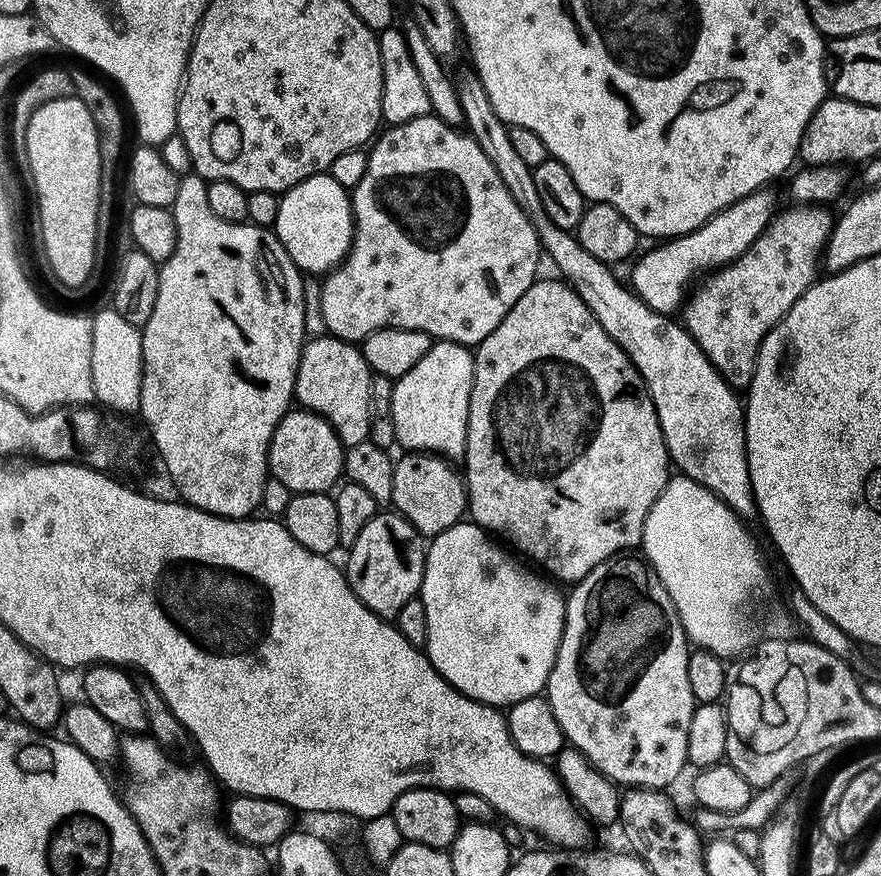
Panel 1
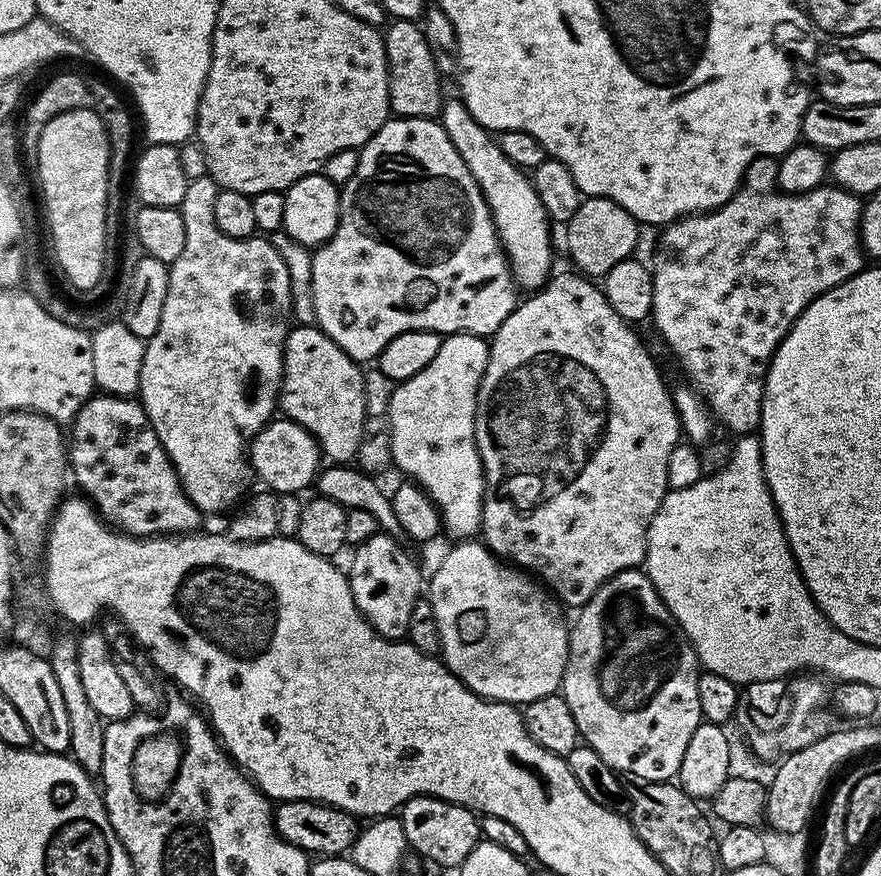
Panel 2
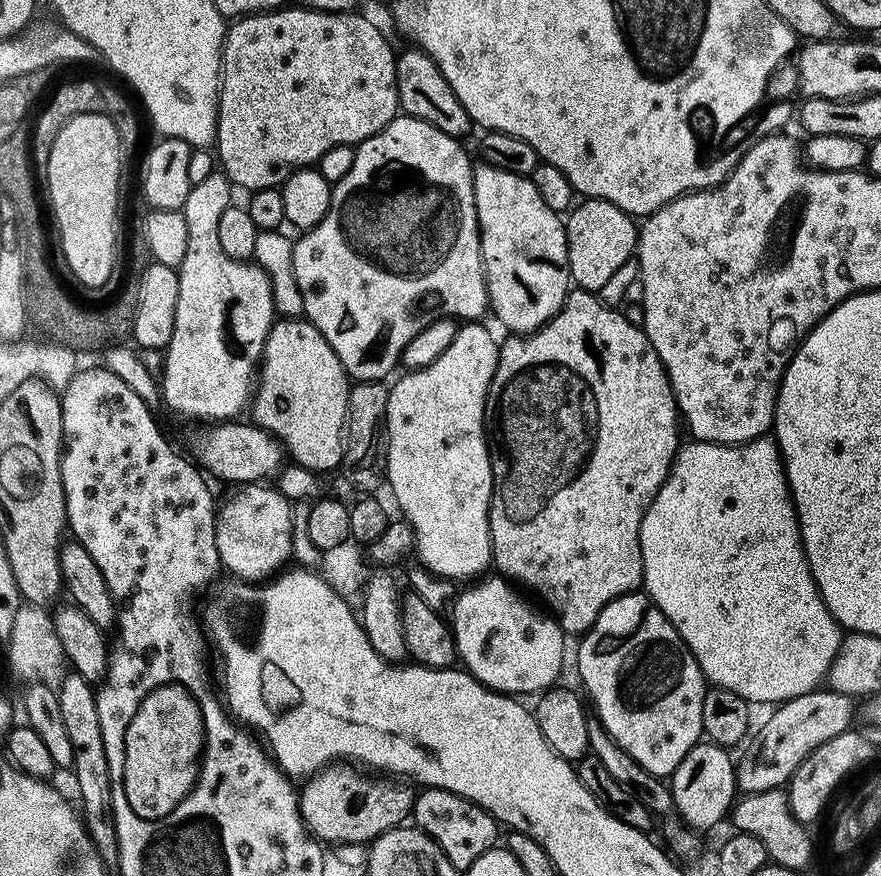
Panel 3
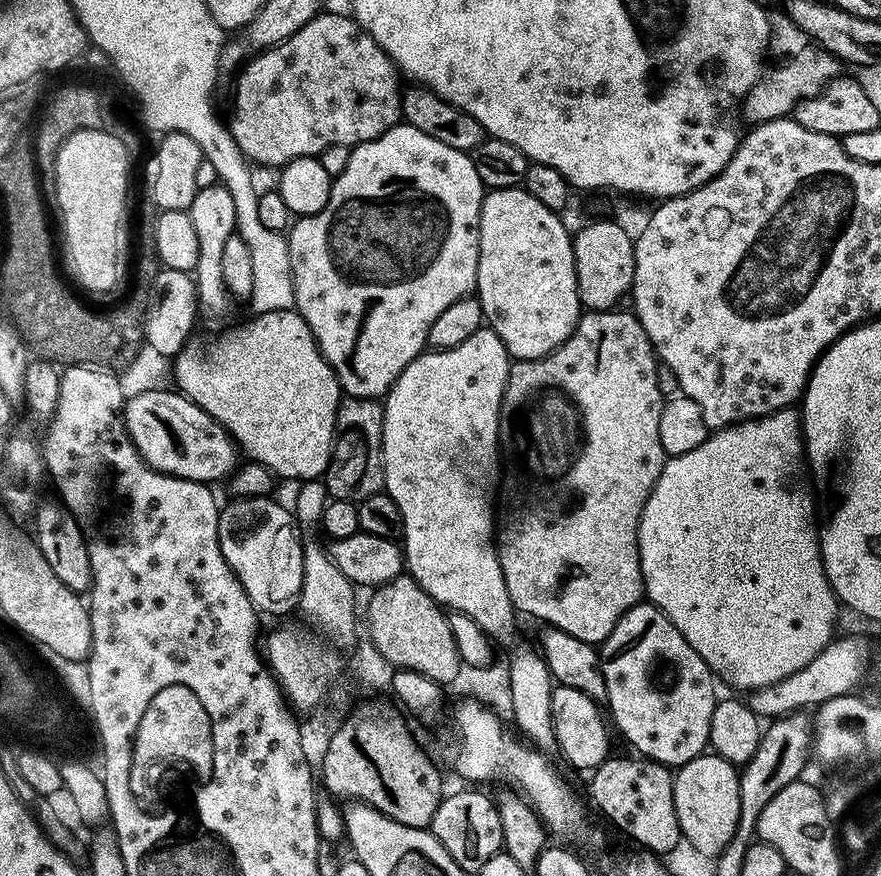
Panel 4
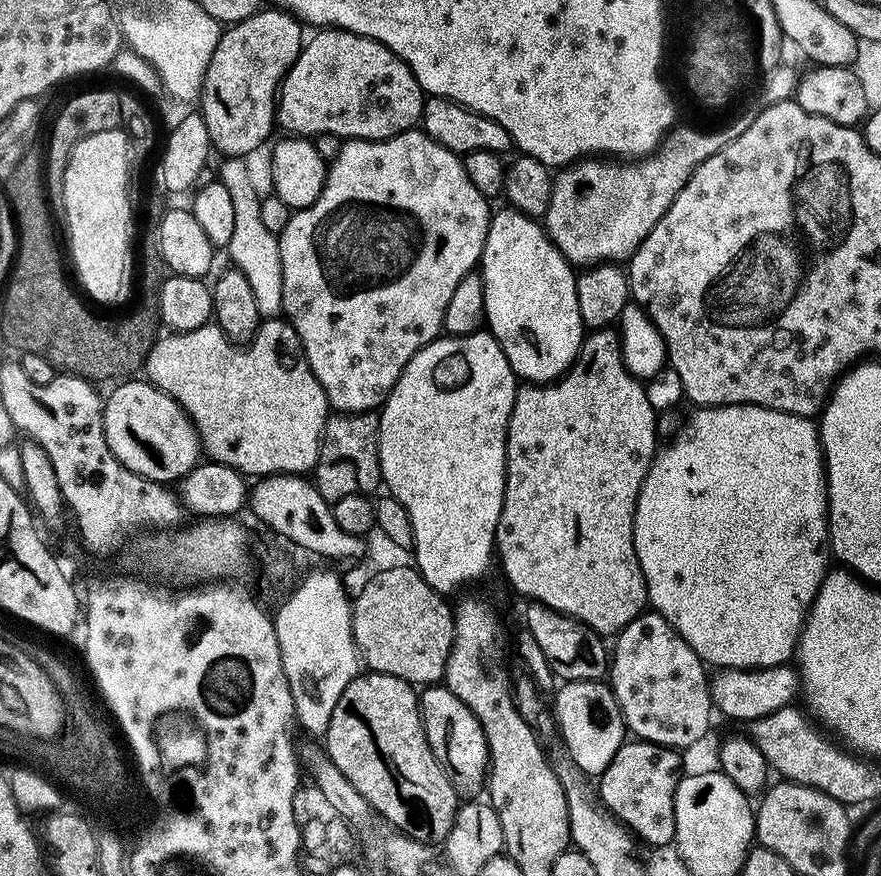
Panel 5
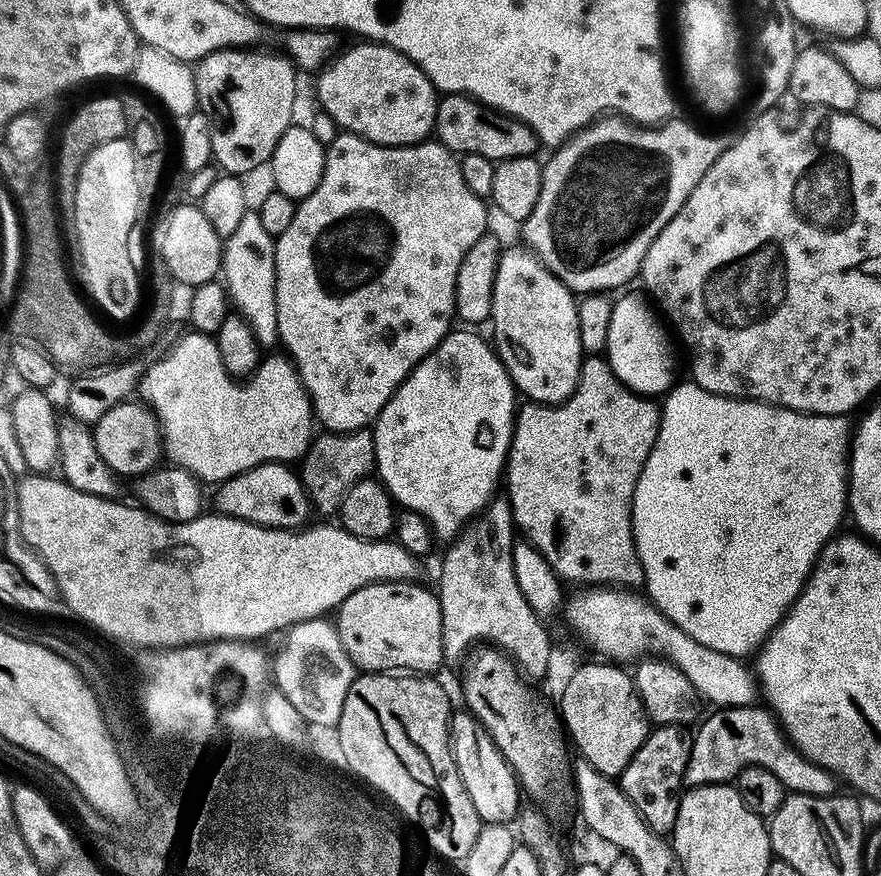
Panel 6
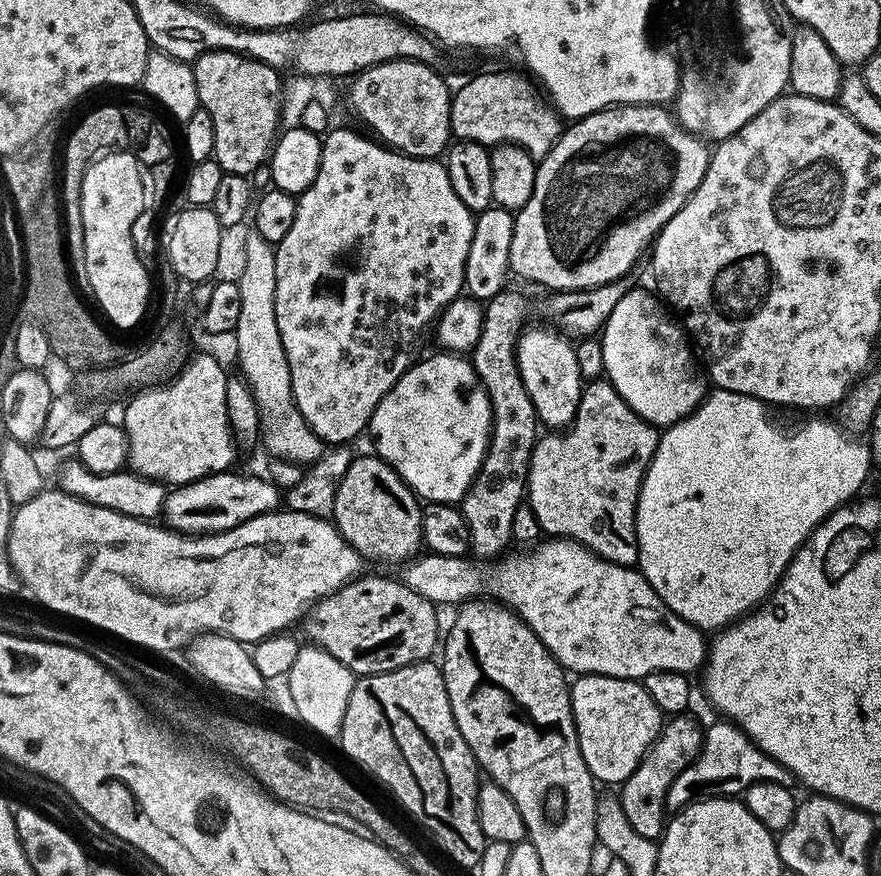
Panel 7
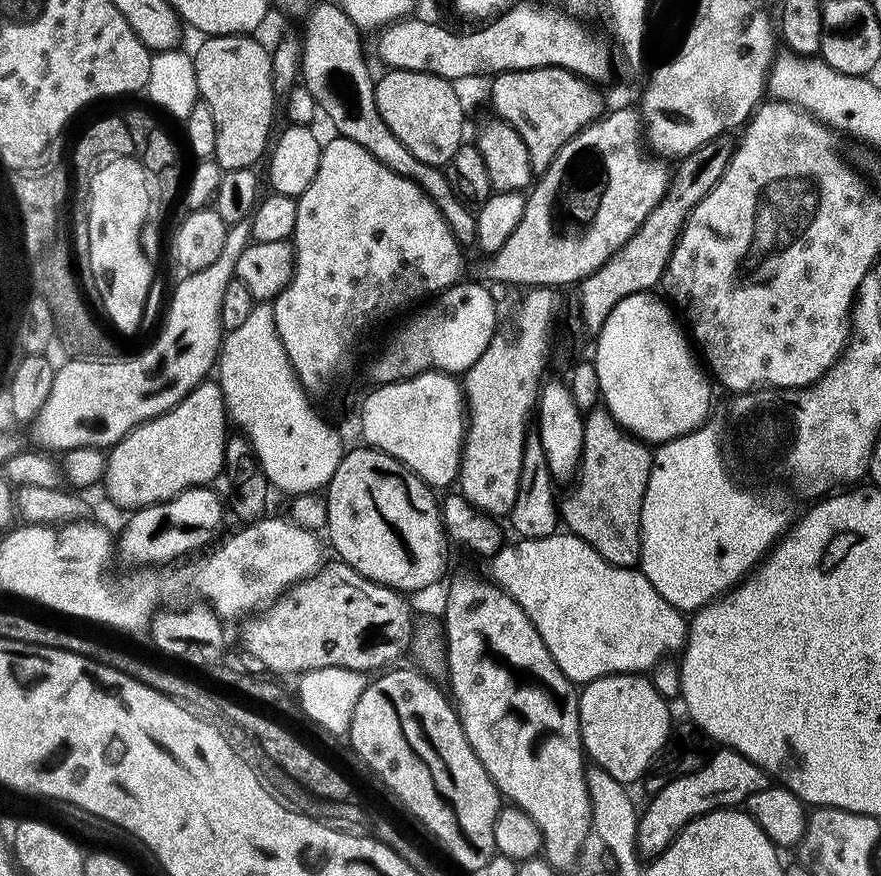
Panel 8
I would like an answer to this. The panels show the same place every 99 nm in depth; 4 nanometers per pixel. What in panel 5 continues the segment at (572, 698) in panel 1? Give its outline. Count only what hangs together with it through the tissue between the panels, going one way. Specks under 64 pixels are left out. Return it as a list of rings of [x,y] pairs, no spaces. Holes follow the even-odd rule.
[[[652,610],[647,614],[641,615],[640,618],[630,623],[621,631],[615,639],[616,648],[613,647],[610,656],[610,687],[616,700],[620,703],[620,709],[624,715],[624,723],[627,731],[631,733],[635,739],[645,740],[646,742],[654,742],[655,744],[661,744],[667,748],[674,748],[677,750],[685,750],[684,748],[692,748],[704,735],[708,732],[708,727],[712,724],[712,716],[714,717],[714,705],[712,703],[712,689],[710,687],[710,676],[706,671],[706,665],[701,660],[698,653],[693,650],[690,645],[684,641],[677,631],[670,626],[670,622],[666,622],[666,618],[662,618],[659,612]]]

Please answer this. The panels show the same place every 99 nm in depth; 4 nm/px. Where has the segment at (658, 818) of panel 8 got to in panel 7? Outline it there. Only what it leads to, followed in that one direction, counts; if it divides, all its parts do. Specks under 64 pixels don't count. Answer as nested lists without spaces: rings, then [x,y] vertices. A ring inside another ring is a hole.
[[[727,718],[717,719],[717,724],[708,724],[704,729],[704,741],[698,758],[670,786],[670,790],[664,795],[663,807],[669,808],[669,813],[675,814],[695,800],[702,800],[710,796],[743,797],[744,791],[754,782],[778,782],[778,786],[786,786],[790,789],[797,787],[795,776],[786,770],[770,754],[762,751],[754,741],[745,734],[738,725]]]

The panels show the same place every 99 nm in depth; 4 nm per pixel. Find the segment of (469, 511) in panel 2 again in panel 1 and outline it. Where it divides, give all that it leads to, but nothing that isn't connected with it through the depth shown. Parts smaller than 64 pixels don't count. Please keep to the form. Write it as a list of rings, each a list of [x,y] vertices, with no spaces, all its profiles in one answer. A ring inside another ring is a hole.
[[[452,340],[433,343],[418,366],[406,370],[392,385],[393,430],[399,447],[414,452],[435,452],[445,458],[463,457],[473,378],[474,356],[465,345]]]

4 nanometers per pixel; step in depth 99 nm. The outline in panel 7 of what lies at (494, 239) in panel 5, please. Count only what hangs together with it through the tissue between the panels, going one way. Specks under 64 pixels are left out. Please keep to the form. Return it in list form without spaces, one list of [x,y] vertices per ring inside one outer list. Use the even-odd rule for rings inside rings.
[[[549,328],[525,329],[516,344],[516,366],[530,402],[534,402],[537,421],[548,430],[564,430],[576,416],[583,392],[583,379],[578,370],[575,345],[563,333]]]

